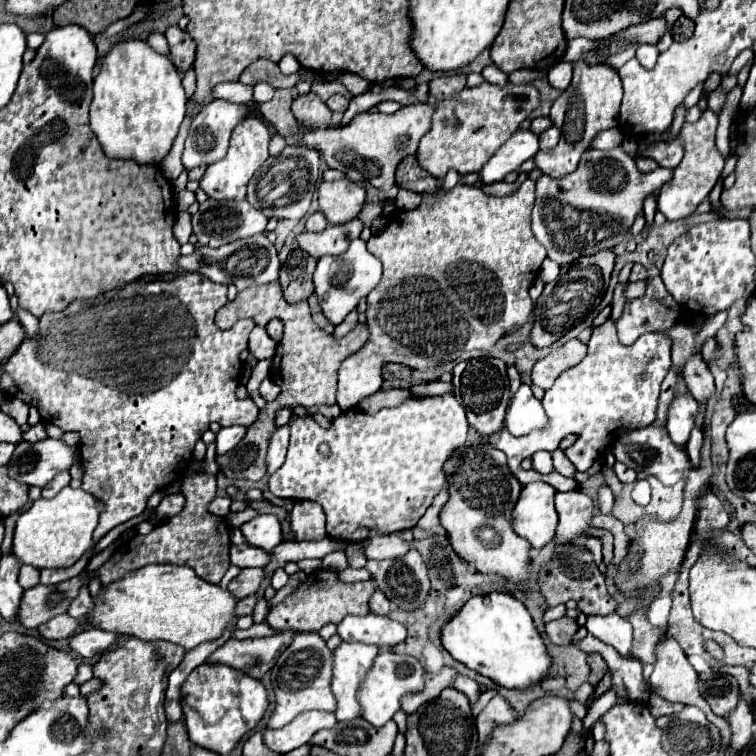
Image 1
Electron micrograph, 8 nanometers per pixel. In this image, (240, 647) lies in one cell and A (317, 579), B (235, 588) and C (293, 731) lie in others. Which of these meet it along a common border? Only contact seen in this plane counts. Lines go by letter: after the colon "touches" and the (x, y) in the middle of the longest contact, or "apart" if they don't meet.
A: touches (286, 630)
B: apart
C: apart

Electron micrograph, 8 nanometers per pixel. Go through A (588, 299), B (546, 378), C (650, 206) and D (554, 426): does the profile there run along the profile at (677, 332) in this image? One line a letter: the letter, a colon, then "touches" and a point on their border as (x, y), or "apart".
A: apart
B: apart
C: apart
D: touches (670, 346)

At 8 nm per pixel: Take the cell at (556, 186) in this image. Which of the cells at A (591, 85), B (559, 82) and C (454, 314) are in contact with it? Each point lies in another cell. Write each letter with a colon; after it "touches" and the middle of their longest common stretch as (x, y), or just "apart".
A: touches (568, 172)
B: apart
C: touches (531, 223)

